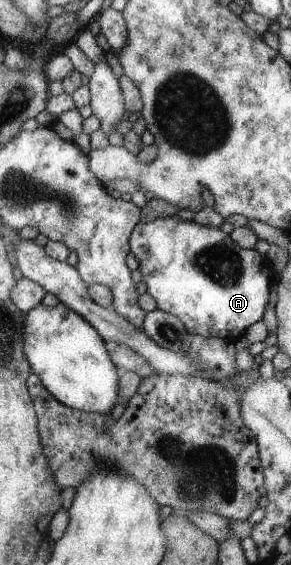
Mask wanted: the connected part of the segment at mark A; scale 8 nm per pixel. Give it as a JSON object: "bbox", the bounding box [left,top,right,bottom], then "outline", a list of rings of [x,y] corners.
{"bbox":[130,215,275,343],"outline":[[[178,215],[140,220],[132,231],[130,248],[138,261],[147,293],[156,300],[158,309],[179,317],[190,336],[222,338],[234,343],[253,323],[263,320],[275,276],[271,265],[256,249],[240,248],[235,239],[220,227],[201,225],[194,220],[186,221]]]}

